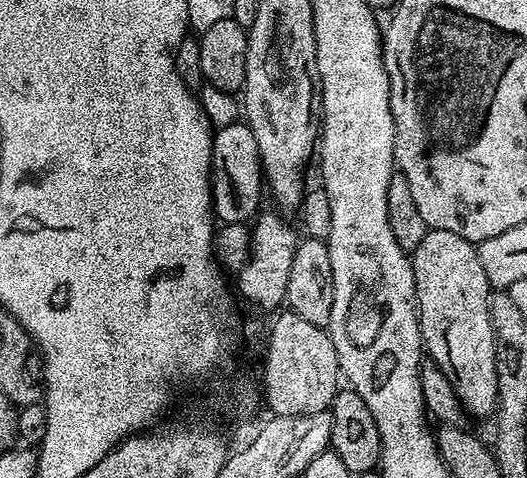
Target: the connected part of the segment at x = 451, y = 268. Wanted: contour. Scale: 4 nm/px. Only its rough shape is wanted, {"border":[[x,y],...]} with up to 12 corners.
{"border":[[428,229],[410,260],[426,357],[468,415],[499,404],[478,249]]}

